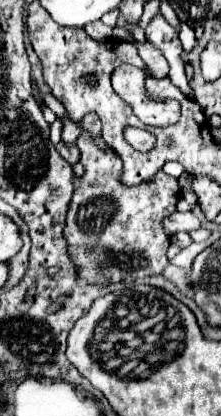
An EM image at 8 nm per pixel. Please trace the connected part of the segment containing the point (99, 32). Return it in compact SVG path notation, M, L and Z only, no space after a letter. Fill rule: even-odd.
M93 22L93 24L87 24L87 34L95 40L107 40L107 38L111 38L113 28L105 26L103 22Z

